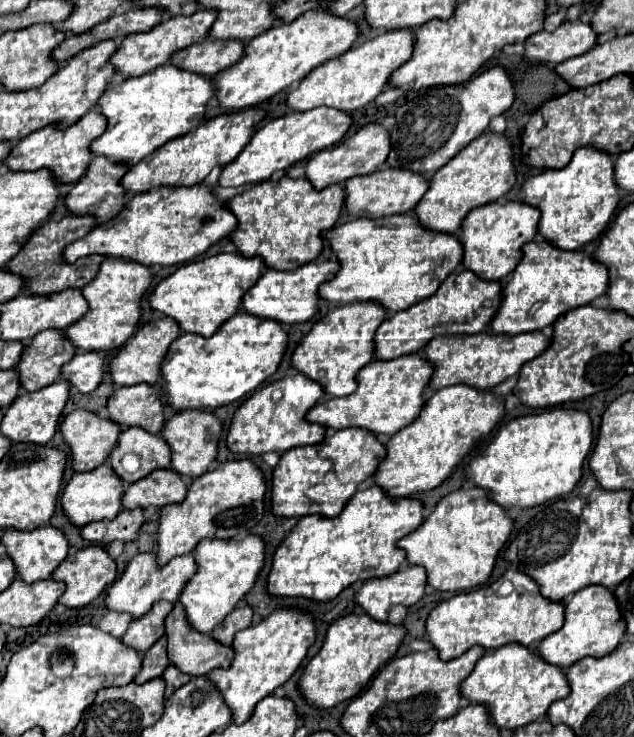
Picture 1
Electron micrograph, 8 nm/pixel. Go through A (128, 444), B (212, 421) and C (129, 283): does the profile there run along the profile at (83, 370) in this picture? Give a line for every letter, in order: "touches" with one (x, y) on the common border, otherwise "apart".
A: apart
B: apart
C: touches (89, 350)

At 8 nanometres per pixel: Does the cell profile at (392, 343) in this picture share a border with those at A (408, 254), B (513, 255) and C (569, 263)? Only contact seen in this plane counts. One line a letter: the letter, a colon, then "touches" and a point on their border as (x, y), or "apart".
A: touches (429, 295)
B: touches (481, 277)
C: touches (500, 305)

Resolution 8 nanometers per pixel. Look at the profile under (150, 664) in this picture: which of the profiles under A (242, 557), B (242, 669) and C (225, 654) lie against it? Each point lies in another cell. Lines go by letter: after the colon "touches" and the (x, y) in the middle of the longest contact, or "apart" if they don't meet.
A: apart
B: apart
C: touches (166, 649)

